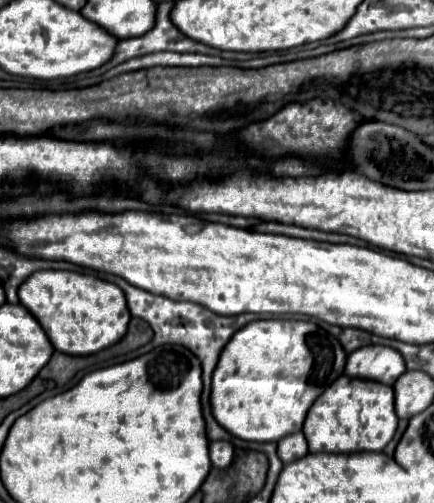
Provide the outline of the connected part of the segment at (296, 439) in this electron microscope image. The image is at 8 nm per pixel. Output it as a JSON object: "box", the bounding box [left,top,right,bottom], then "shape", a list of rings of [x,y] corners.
{"box":[278,433,308,463],"shape":[[[304,433],[286,435],[284,439],[278,441],[278,457],[282,459],[282,463],[292,463],[304,457],[306,453],[308,453],[308,443],[306,443]]]}

